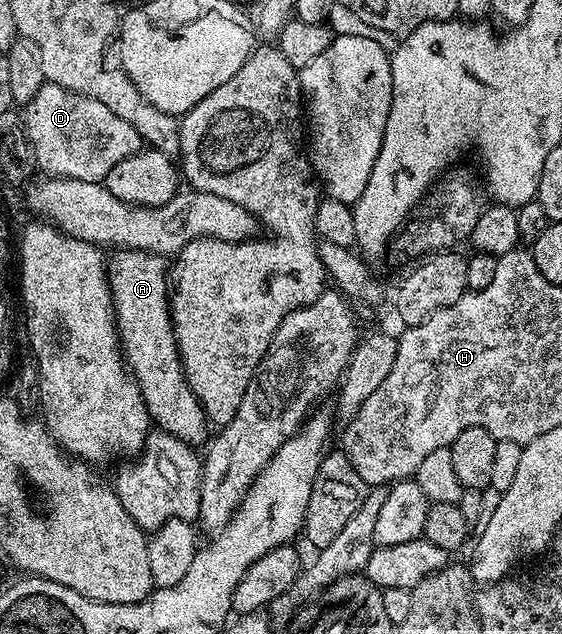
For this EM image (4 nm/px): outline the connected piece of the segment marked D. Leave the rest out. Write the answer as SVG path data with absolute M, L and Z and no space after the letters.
M46 82L26 108L26 127L36 155L36 166L49 177L102 182L118 162L141 151L140 135L130 122L122 122L122 118L102 106L102 102L74 94L57 84Z

